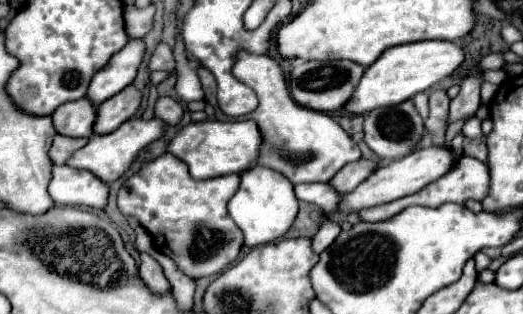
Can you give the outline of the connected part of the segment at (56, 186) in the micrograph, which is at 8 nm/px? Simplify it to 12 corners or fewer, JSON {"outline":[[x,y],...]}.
{"outline":[[53,166],[51,198],[105,210],[109,184],[93,172]]}

